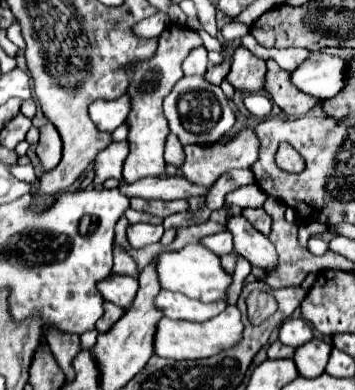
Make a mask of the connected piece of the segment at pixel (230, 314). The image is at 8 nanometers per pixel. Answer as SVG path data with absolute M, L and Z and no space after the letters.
M229 305L221 315L207 319L203 323L191 323L191 321L175 321L163 317L157 323L155 331L155 343L153 343L153 353L165 359L201 359L201 357L211 357L227 347L233 347L241 339L243 323L241 323L241 313L237 307Z

